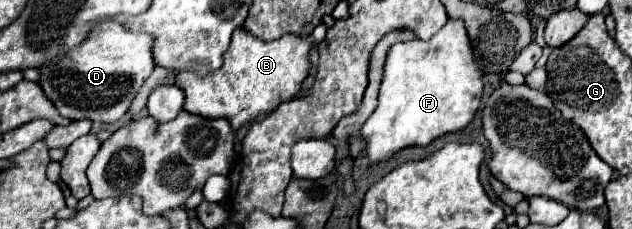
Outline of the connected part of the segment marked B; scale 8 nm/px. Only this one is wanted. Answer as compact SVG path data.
M242 28L234 30L232 44L222 56L222 68L204 76L194 70L180 70L176 74L176 86L186 94L184 110L202 118L226 118L230 126L238 130L260 114L266 114L296 96L310 68L310 46L310 36L300 38L296 34L286 34L278 40L264 42Z

